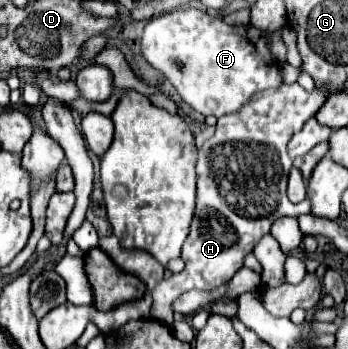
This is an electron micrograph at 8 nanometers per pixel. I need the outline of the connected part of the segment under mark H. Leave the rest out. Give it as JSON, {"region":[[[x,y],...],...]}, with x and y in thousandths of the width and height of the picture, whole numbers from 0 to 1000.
{"region":[[[856,238],[810,244],[799,255],[736,266],[684,324],[626,341],[615,393],[569,433],[569,582],[546,673],[523,708],[534,765],[523,782],[471,799],[434,834],[434,914],[491,934],[500,926],[494,868],[523,840],[546,828],[609,834],[644,805],[655,811],[695,765],[701,731],[724,719],[730,691],[753,685],[799,622],[891,610],[885,570],[845,587],[822,564],[822,513],[839,484],[822,415],[845,375],[862,375],[868,358],[925,307],[937,278],[943,272],[925,255],[885,266]]]}

